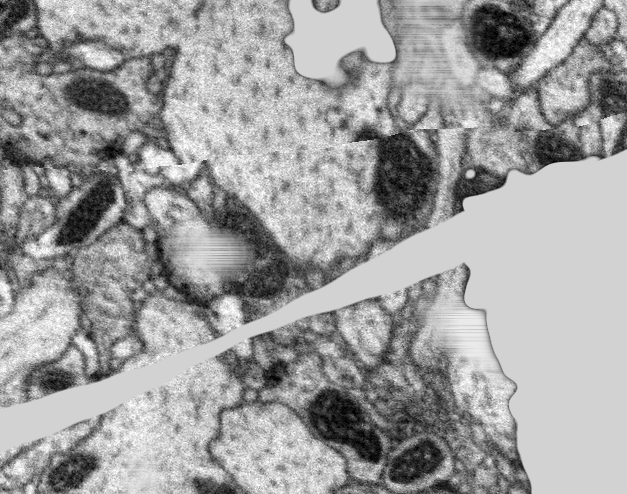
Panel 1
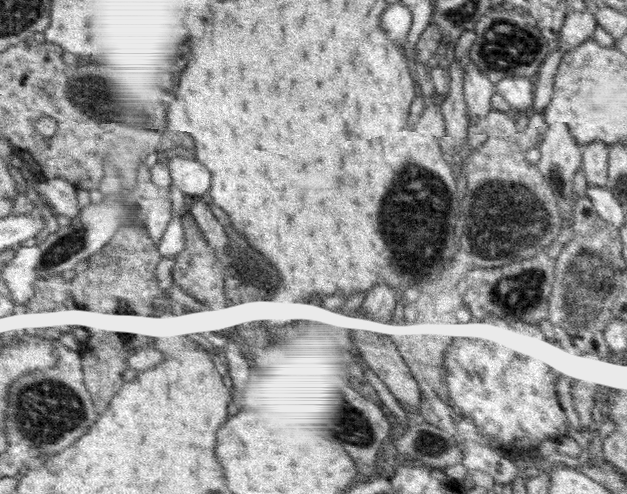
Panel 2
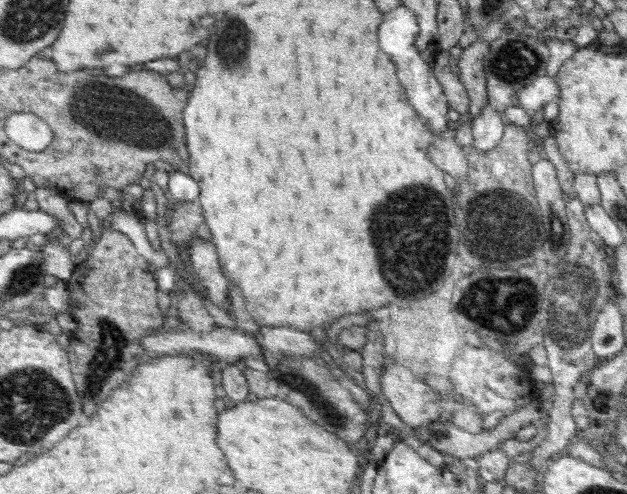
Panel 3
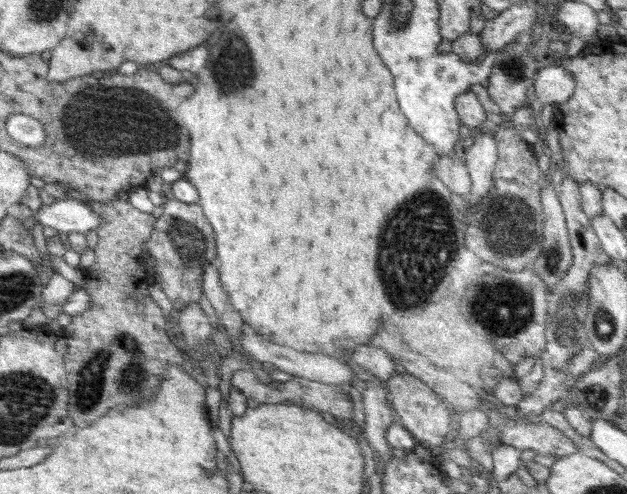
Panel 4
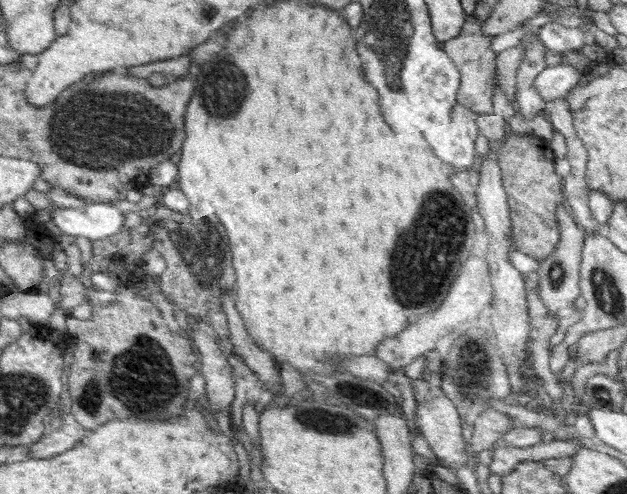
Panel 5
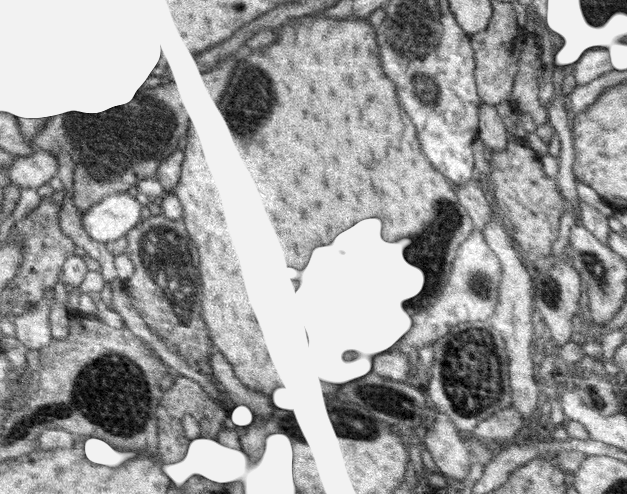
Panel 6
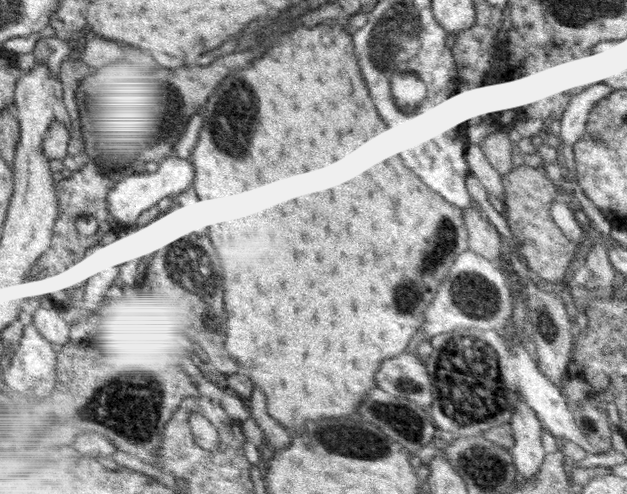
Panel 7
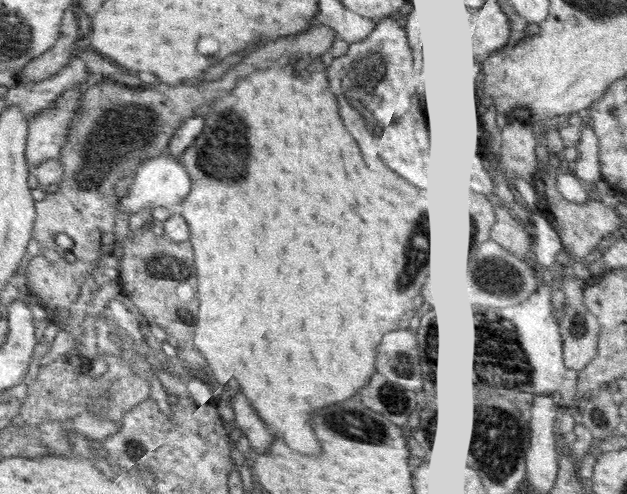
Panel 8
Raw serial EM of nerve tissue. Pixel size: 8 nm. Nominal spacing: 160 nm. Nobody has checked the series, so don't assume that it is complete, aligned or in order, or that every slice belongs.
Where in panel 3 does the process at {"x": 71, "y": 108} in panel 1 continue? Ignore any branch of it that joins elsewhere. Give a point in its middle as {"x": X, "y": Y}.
{"x": 105, "y": 129}

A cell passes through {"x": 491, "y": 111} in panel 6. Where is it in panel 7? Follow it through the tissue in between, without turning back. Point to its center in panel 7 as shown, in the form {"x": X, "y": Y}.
{"x": 496, "y": 146}

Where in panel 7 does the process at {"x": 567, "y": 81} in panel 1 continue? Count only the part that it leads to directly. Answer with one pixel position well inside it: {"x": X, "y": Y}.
{"x": 619, "y": 166}

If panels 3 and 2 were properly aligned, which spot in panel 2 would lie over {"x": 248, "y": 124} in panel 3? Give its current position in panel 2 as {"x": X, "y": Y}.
{"x": 238, "y": 117}

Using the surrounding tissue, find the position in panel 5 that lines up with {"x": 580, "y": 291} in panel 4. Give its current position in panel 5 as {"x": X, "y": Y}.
{"x": 591, "y": 287}

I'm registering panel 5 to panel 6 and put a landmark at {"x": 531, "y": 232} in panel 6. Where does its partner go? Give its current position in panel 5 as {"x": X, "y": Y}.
{"x": 536, "y": 230}

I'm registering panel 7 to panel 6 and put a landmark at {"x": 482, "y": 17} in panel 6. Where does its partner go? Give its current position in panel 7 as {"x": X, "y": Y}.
{"x": 465, "y": 10}

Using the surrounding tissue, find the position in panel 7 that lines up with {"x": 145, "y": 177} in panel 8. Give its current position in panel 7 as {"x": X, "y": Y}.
{"x": 163, "y": 159}

